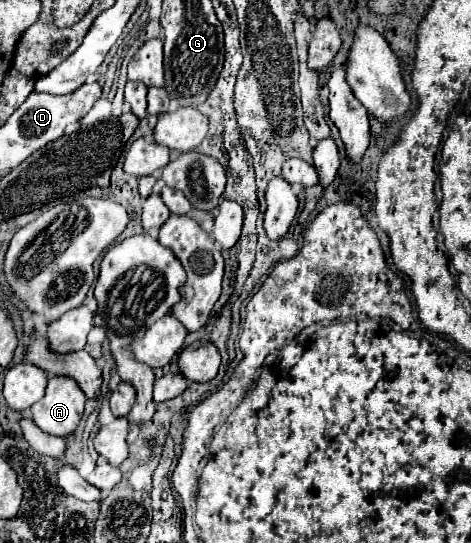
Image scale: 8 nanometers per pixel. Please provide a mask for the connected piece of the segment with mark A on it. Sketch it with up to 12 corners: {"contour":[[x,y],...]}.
{"contour":[[50,376],[30,412],[38,428],[68,436],[86,396],[76,380]]}

